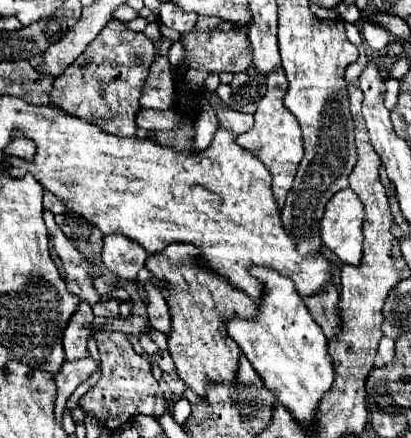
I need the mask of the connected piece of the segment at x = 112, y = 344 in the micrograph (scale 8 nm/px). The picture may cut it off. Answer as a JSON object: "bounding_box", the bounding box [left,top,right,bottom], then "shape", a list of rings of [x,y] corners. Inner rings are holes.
{"bounding_box":[79,331,167,421],"shape":[[[97,331],[95,341],[101,355],[103,375],[99,383],[79,401],[85,413],[93,415],[97,421],[103,421],[103,415],[125,415],[127,419],[131,419],[141,413],[157,419],[167,409],[163,391],[159,389],[159,383],[155,381],[149,363],[133,351],[127,335],[119,331]]]}

